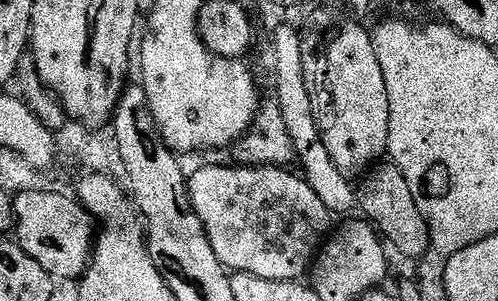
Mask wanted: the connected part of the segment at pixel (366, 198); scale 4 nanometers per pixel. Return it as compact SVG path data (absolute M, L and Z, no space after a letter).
M385 161L377 168L370 170L357 187L358 208L362 209L362 213L366 220L382 235L382 238L392 247L392 245L405 257L420 260L430 250L429 225L422 217L419 207L415 204L414 195L411 194L411 187L404 179L403 173L399 171L392 162Z

